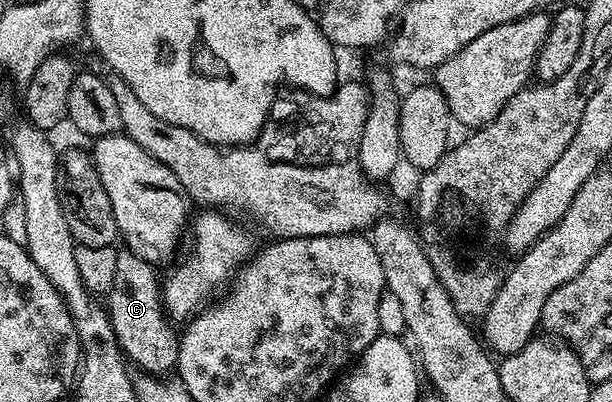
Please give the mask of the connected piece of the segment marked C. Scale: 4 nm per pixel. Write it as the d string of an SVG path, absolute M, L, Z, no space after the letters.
M119 251L116 275L112 278L112 290L108 293L108 311L123 357L143 373L162 378L178 367L179 337L170 329L171 321L162 306L160 276L154 272L157 272L155 265L144 262L144 258L135 252Z

